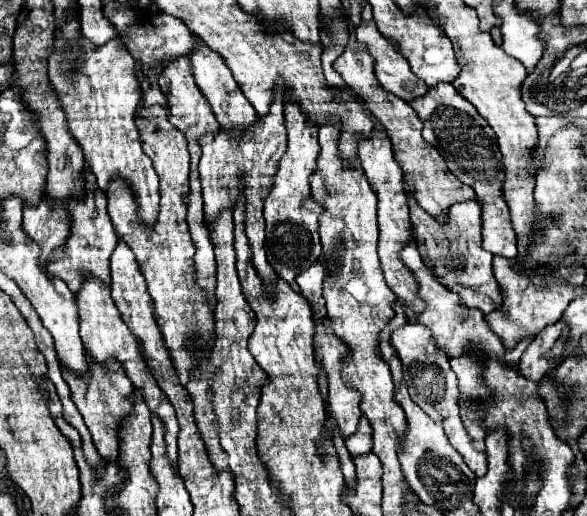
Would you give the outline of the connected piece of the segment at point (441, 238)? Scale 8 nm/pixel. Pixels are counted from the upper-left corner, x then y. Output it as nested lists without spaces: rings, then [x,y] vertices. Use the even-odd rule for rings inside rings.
[[[409,175],[403,177],[403,187],[407,191],[409,199],[409,211],[411,211],[411,223],[413,233],[419,245],[419,253],[423,257],[423,263],[431,269],[433,277],[447,287],[449,291],[455,291],[465,305],[477,307],[483,313],[497,311],[503,307],[503,291],[493,277],[493,255],[481,247],[481,209],[475,199],[455,203],[449,207],[447,221],[441,223],[427,215],[413,197],[413,185],[409,181]],[[457,261],[457,263],[455,263]]]

